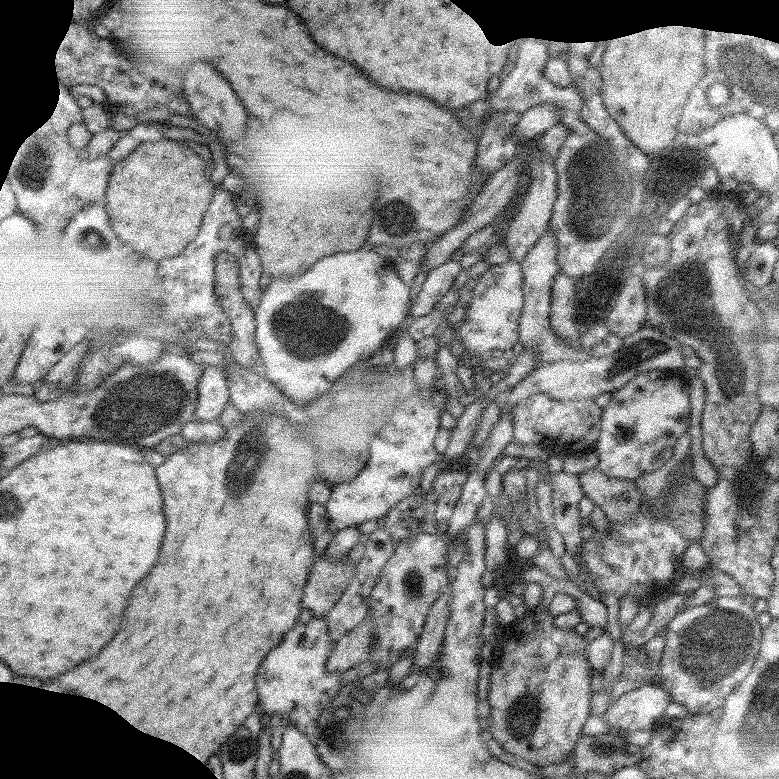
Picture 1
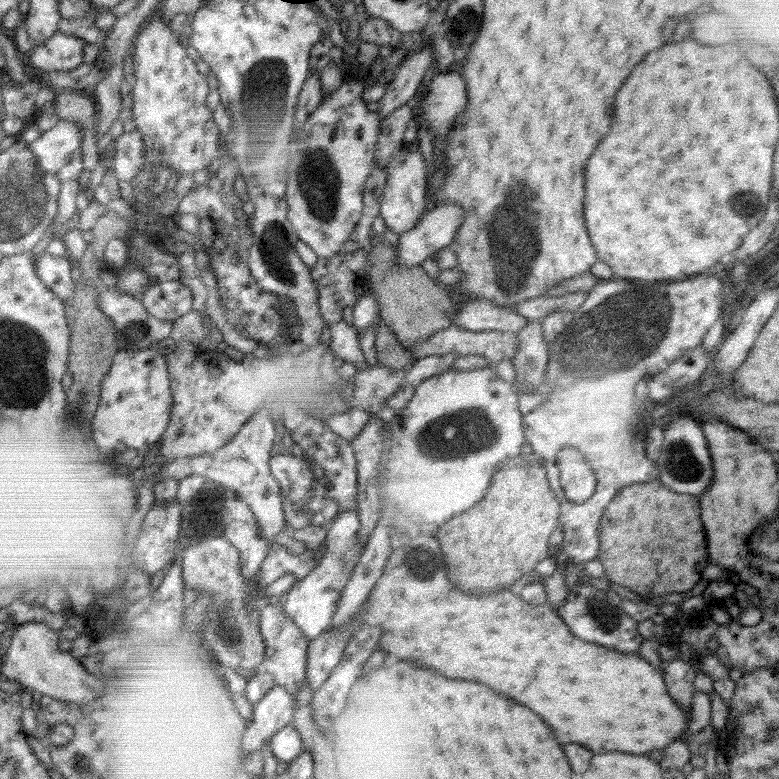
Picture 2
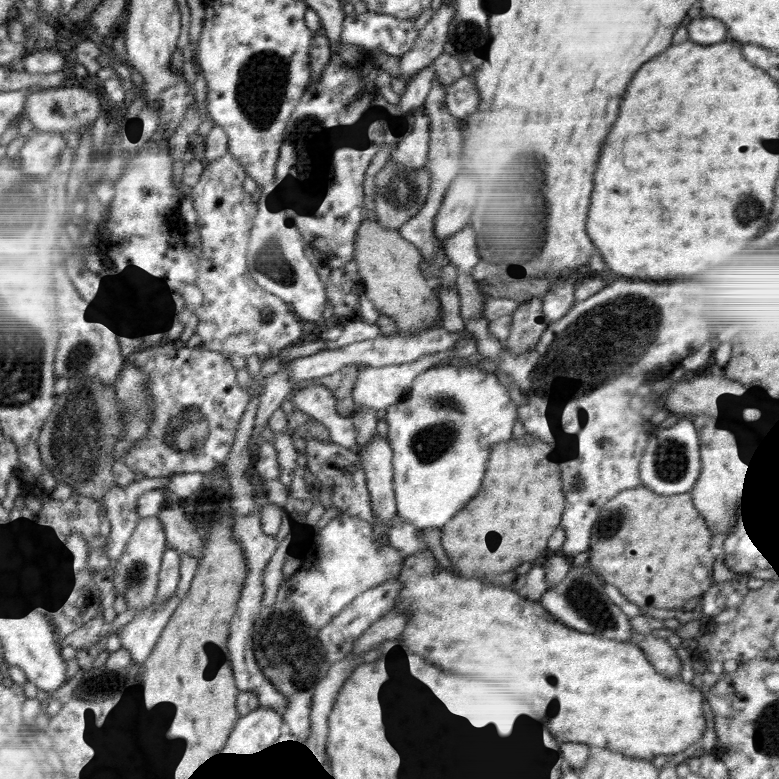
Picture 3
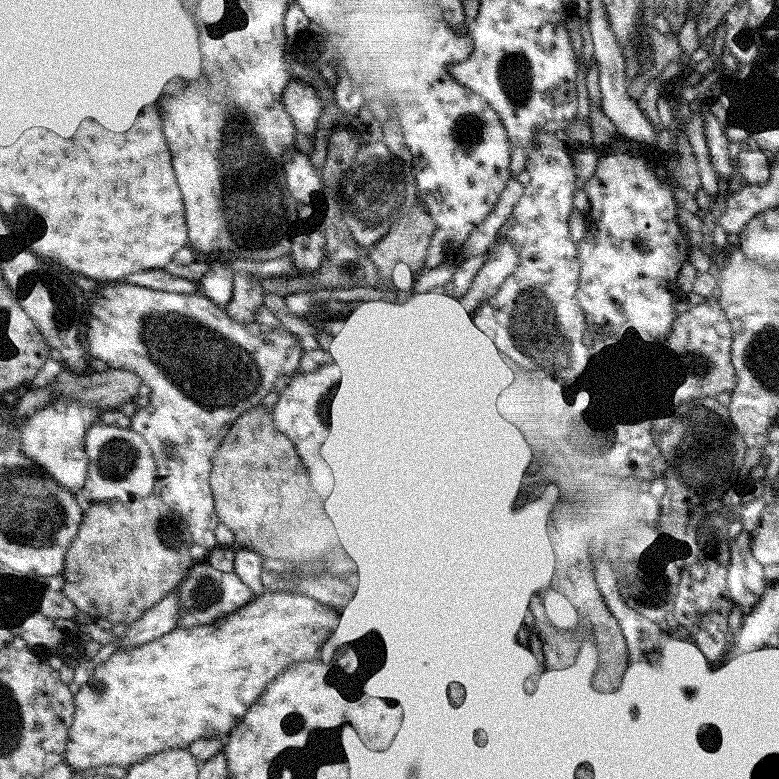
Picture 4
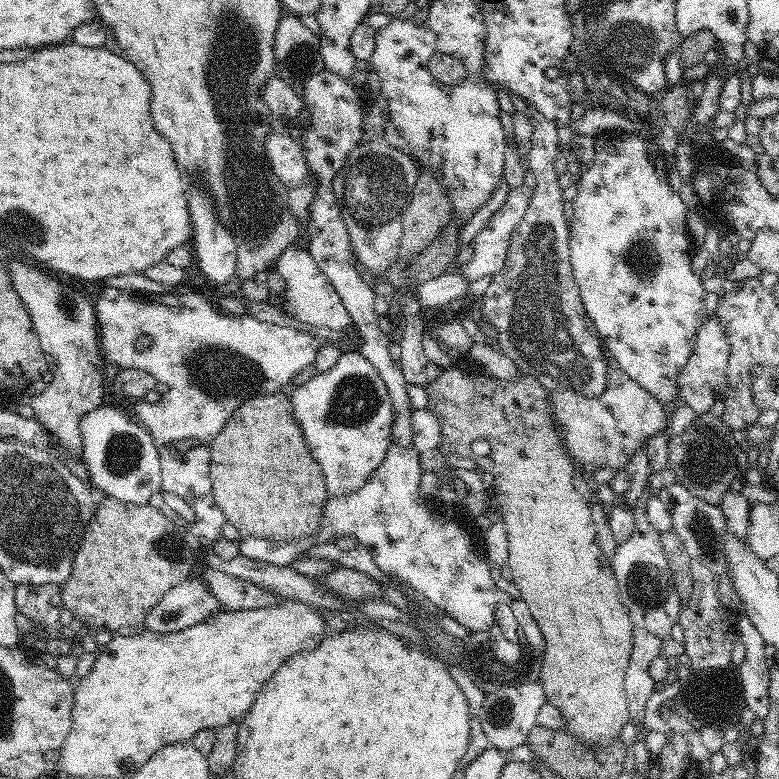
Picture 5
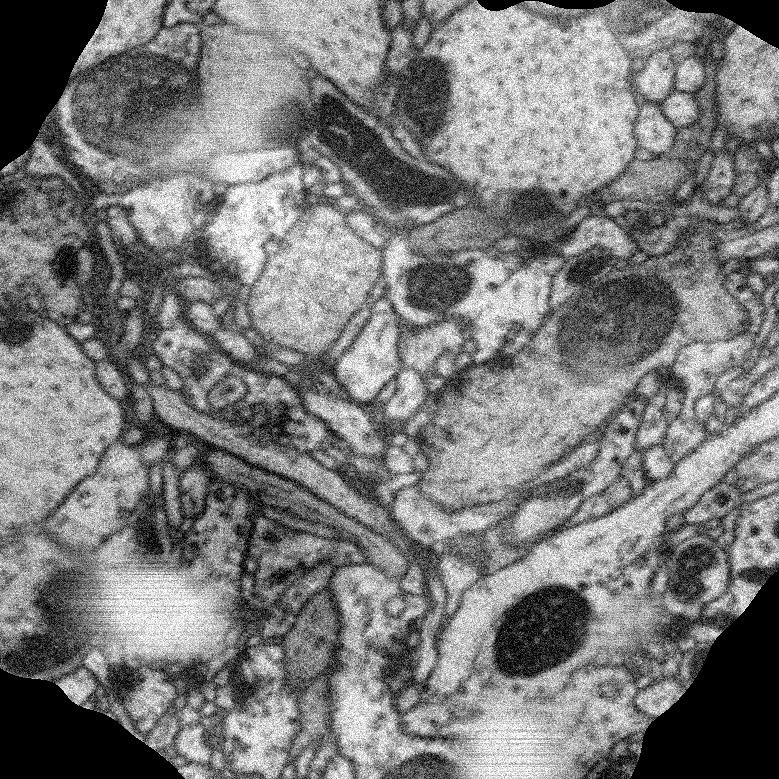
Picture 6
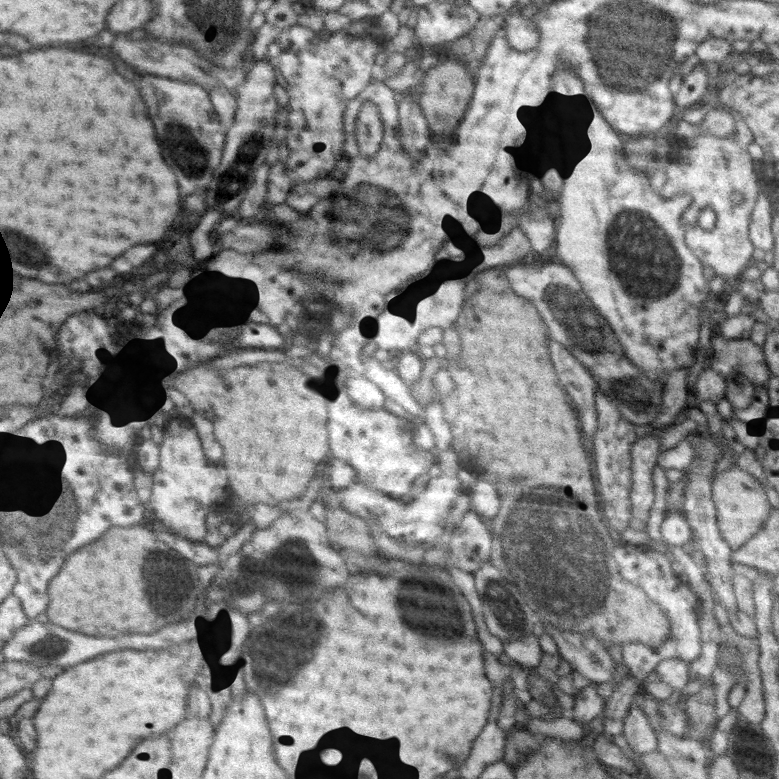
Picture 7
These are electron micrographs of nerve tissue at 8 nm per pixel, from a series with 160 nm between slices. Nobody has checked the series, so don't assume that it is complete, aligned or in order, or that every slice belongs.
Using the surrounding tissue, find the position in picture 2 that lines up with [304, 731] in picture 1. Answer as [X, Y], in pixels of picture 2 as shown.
[403, 38]

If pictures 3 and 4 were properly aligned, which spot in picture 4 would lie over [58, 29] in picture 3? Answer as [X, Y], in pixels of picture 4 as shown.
[720, 29]

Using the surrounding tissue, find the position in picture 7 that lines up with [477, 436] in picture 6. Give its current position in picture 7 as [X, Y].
[489, 393]

